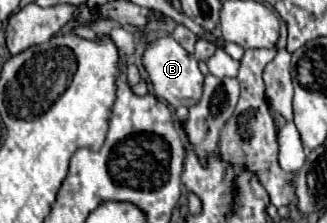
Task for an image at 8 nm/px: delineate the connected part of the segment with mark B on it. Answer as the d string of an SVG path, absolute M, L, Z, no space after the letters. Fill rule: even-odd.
M166 35L166 37L154 39L146 47L146 51L142 55L142 63L144 63L144 69L148 71L150 83L154 85L154 95L160 97L160 99L164 99L172 107L180 107L180 105L190 107L190 105L198 103L198 99L202 97L204 75L198 69L198 61L192 55L188 55L186 49L174 37Z

